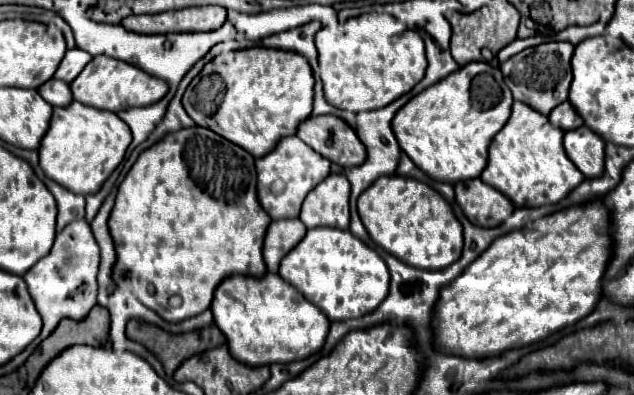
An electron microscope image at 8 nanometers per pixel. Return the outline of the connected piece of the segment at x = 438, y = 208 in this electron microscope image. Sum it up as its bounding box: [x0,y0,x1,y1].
[358,176,462,270]

